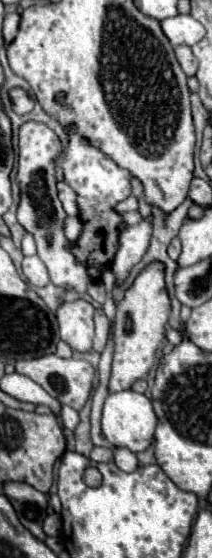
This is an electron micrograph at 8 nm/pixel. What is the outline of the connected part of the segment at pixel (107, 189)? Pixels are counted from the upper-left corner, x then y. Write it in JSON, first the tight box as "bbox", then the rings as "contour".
{"bbox":[56,126,132,274],"contour":[[[74,126],[66,128],[68,144],[62,154],[56,158],[56,166],[64,170],[64,182],[76,192],[78,216],[82,222],[82,234],[76,242],[70,244],[72,254],[86,268],[96,268],[100,274],[112,266],[112,260],[120,246],[120,234],[128,228],[122,222],[122,214],[116,210],[116,204],[126,200],[132,194],[130,172],[120,168],[112,158],[108,158],[100,148],[92,146],[84,136],[80,136]]]}

